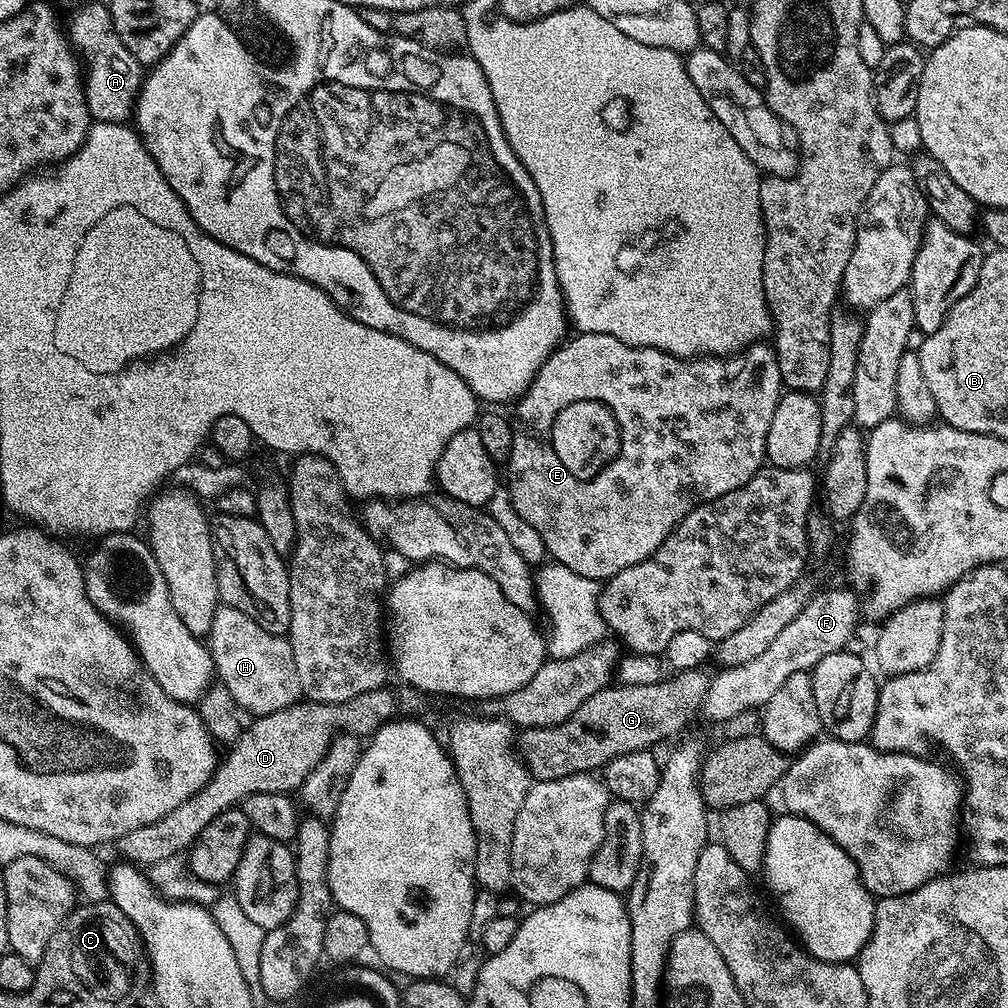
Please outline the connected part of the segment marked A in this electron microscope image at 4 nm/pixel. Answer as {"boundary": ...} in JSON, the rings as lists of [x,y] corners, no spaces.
{"boundary":[[[107,3],[82,5],[73,14],[72,21],[67,21],[66,31],[86,69],[83,73],[84,93],[93,121],[128,124],[136,111],[136,100],[144,85],[146,68],[138,62],[138,58],[134,58],[134,54],[130,54],[130,50],[126,50],[126,46],[122,46],[122,38],[118,38],[114,30]]]}

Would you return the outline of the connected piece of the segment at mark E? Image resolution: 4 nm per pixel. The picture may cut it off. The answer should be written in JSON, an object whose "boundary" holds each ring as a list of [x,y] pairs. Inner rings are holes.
{"boundary":[[[582,332],[573,337],[573,340],[565,339],[548,357],[532,379],[531,386],[515,405],[512,429],[514,450],[506,465],[506,487],[514,502],[514,510],[518,510],[518,514],[522,514],[522,518],[526,518],[526,522],[538,530],[548,556],[555,563],[574,570],[574,574],[582,574],[582,578],[606,582],[614,574],[650,558],[654,550],[662,546],[668,537],[664,533],[664,498],[672,498],[676,494],[676,500],[680,498],[680,502],[684,498],[690,502],[690,496],[709,496],[713,500],[722,494],[730,494],[730,490],[738,490],[738,486],[746,486],[746,482],[750,482],[750,478],[754,478],[754,474],[765,467],[766,434],[770,434],[770,421],[774,419],[774,410],[782,395],[780,364],[776,361],[775,347],[768,342],[752,344],[742,354],[685,358],[653,348],[636,348],[610,334]],[[678,414],[684,414],[684,432],[674,430],[672,426],[674,420],[678,420]]]}

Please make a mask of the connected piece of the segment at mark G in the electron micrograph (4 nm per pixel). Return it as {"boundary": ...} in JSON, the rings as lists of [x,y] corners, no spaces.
{"boundary":[[[706,666],[692,668],[690,671],[676,672],[674,678],[661,678],[656,684],[622,684],[617,683],[615,686],[609,686],[598,690],[598,694],[590,694],[590,698],[586,698],[586,702],[582,702],[582,706],[578,706],[578,710],[574,710],[574,714],[570,714],[570,718],[566,718],[566,722],[558,722],[554,726],[546,726],[545,728],[526,728],[522,732],[522,759],[528,768],[529,777],[533,781],[537,780],[553,780],[554,778],[566,778],[573,776],[579,772],[585,774],[595,773],[597,770],[603,769],[605,764],[610,763],[614,758],[618,758],[622,754],[630,754],[631,752],[643,752],[645,750],[655,749],[655,744],[660,744],[678,732],[682,731],[702,709],[702,704],[708,692],[708,688],[712,682],[713,673]]]}

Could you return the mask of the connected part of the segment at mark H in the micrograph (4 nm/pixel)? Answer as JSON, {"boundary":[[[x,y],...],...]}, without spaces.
{"boundary":[[[227,606],[217,608],[214,626],[207,634],[206,643],[212,654],[219,683],[223,684],[226,690],[230,690],[230,694],[234,694],[234,702],[245,713],[252,712],[253,717],[274,714],[301,699],[302,693],[298,682],[298,670],[294,666],[291,640],[270,634],[270,630],[262,630],[262,626],[258,626],[254,618],[242,614],[242,610],[234,610]]]}

